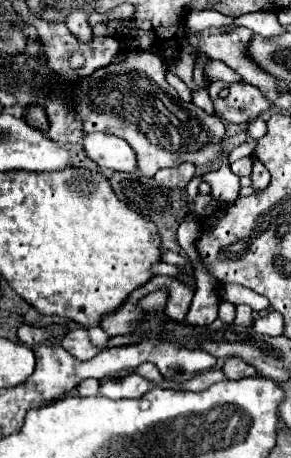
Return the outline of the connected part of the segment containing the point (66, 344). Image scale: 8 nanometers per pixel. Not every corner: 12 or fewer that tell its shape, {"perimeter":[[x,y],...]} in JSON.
{"perimeter":[[87,328],[69,332],[61,340],[71,356],[91,360],[101,348],[91,342]]}

